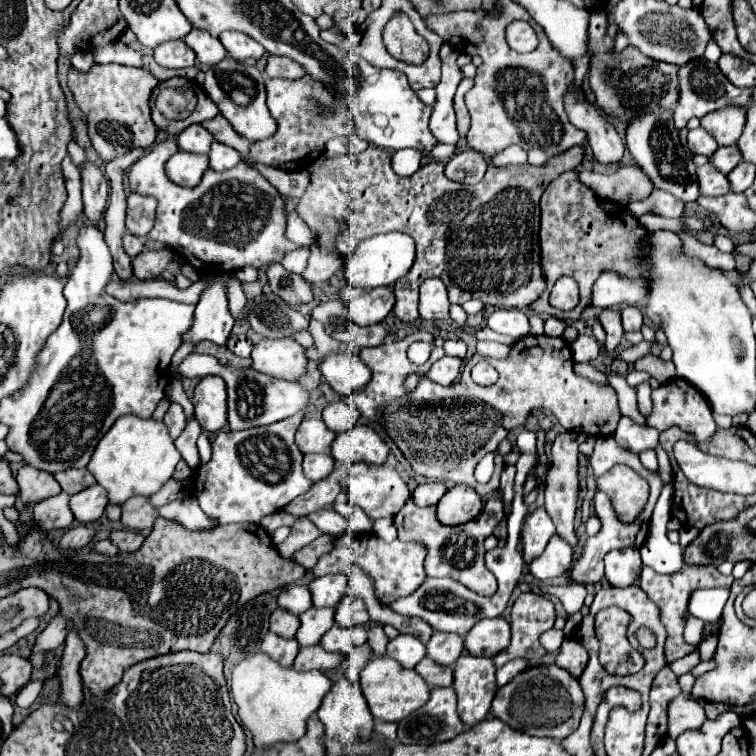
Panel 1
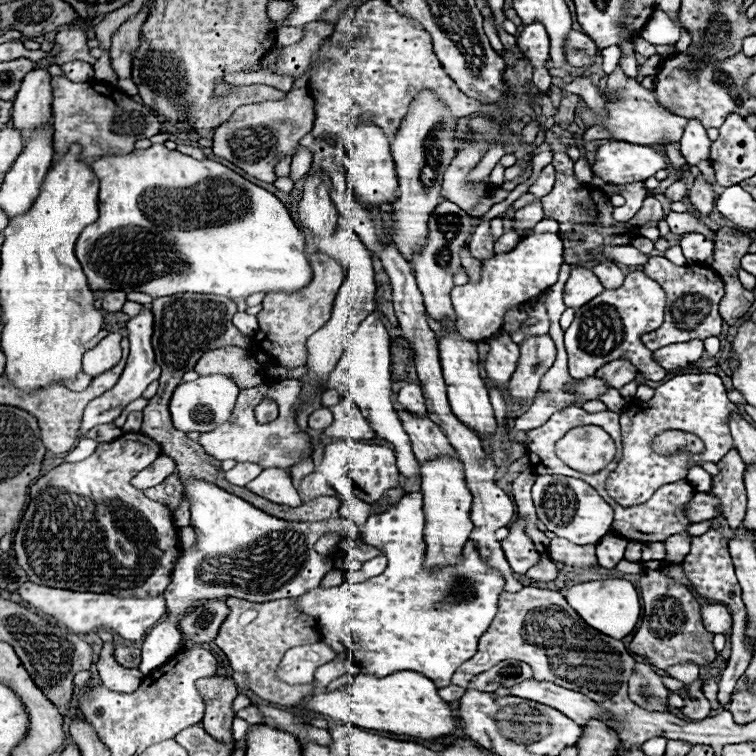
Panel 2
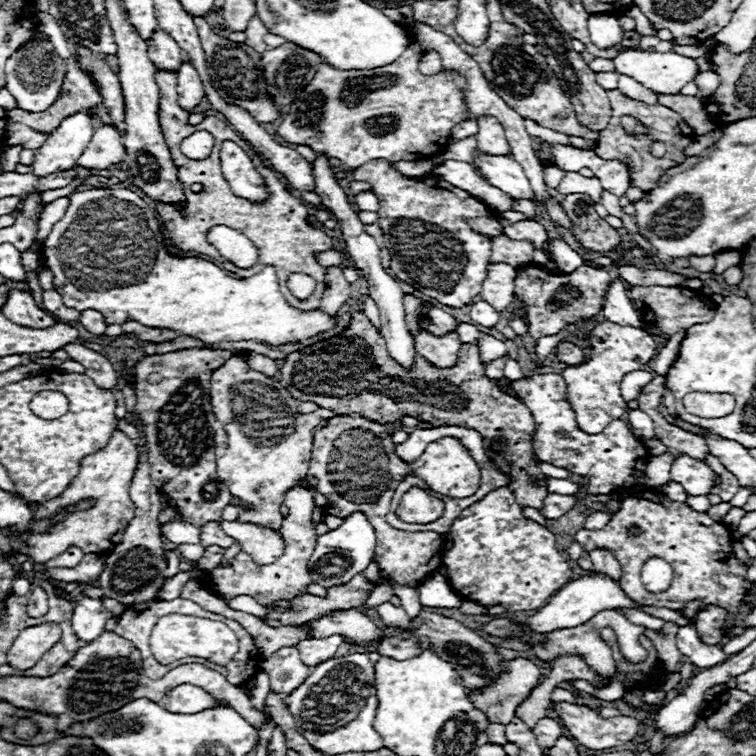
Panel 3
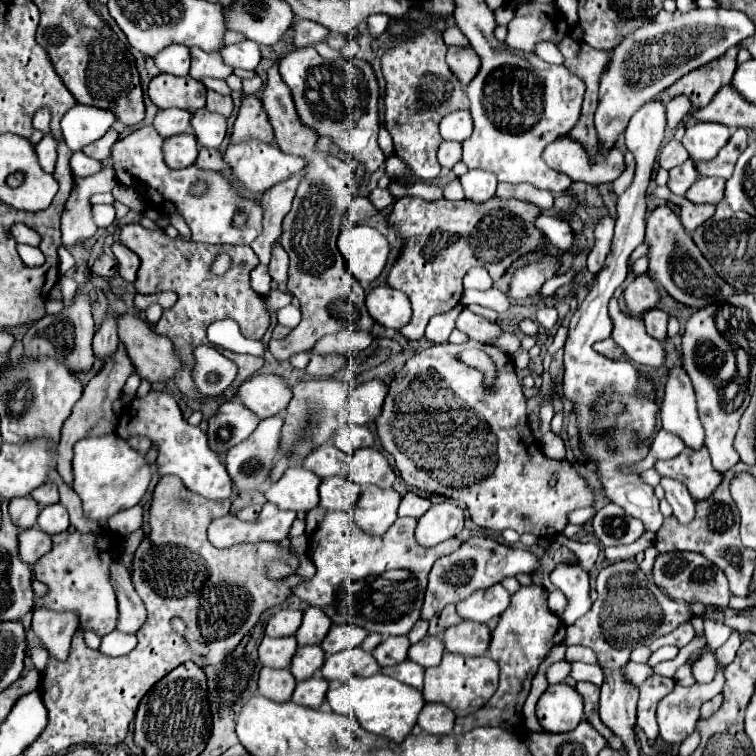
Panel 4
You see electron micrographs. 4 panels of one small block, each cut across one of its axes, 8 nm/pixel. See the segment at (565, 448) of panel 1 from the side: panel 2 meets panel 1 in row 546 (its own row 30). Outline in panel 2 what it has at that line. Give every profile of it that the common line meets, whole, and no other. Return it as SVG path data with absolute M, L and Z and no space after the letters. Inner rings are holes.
M572 30L570 36L566 38L566 60L572 66L586 66L590 68L596 60L598 48L592 40L588 40L588 36L584 36L582 32Z

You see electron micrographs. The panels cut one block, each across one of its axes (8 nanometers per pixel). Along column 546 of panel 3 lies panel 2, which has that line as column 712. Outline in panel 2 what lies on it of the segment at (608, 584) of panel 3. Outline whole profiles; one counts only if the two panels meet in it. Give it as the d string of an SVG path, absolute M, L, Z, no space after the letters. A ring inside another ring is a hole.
M704 604L700 608L700 616L702 616L702 622L708 628L708 632L714 632L714 634L718 634L718 632L726 634L732 626L730 612L722 604Z

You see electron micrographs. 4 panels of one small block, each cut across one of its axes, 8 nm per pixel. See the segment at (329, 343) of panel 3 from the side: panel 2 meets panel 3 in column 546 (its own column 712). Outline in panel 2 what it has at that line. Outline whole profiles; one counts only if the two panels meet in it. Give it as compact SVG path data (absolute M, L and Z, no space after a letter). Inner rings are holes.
M736 450L728 452L718 462L720 474L714 476L712 482L712 496L720 500L722 516L728 520L732 530L742 526L746 514L746 490L744 490L744 462Z

